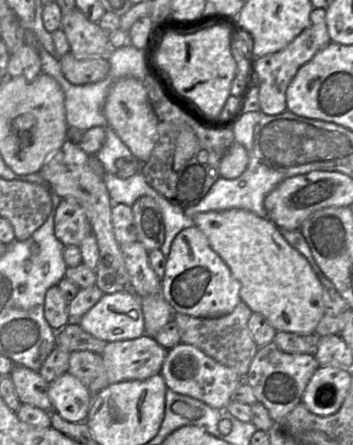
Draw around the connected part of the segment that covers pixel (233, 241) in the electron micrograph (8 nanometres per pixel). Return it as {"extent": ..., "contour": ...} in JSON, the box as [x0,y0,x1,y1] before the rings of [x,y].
{"extent":[191,209,324,335],"contour":[[[230,209],[225,211],[209,211],[199,213],[193,218],[191,223],[198,227],[206,235],[211,248],[226,263],[233,277],[240,283],[240,299],[242,302],[248,305],[253,313],[261,314],[279,332],[284,331],[301,335],[309,335],[315,333],[316,327],[324,314],[323,287],[306,258],[285,240],[285,238],[281,234],[280,229],[269,218],[259,217],[256,214],[244,209]]]}

